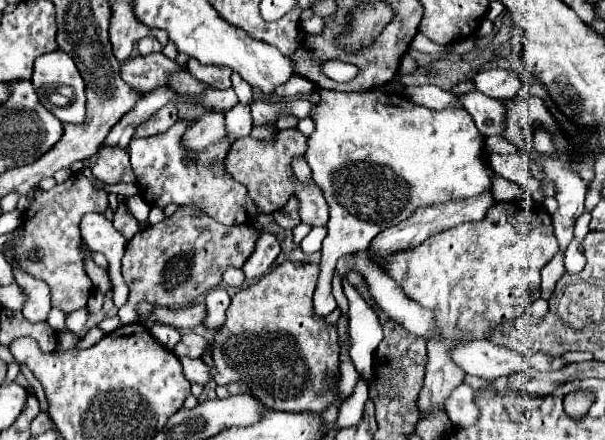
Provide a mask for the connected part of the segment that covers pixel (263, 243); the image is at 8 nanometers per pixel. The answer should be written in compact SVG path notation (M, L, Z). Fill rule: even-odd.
M267 232L261 234L259 240L257 240L255 252L251 254L251 258L243 266L245 276L249 280L255 280L255 278L265 276L269 272L269 268L273 266L275 258L279 256L279 252L281 252L281 246L279 246L277 238L271 236L271 234L267 234Z

